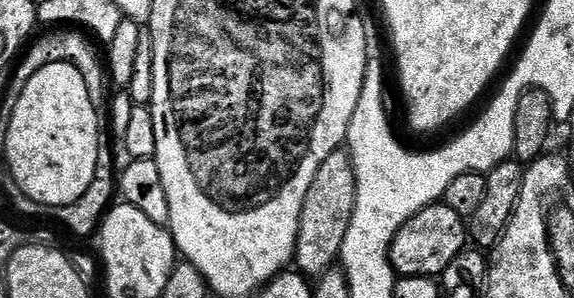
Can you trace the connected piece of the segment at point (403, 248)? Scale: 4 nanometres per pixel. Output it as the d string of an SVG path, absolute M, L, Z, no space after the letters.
M445 204L427 206L422 212L406 220L402 228L398 228L392 241L392 247L388 249L388 258L392 261L392 267L396 269L397 275L405 278L440 276L464 251L469 238L470 230L466 225L466 220L461 214L454 212L454 208Z

